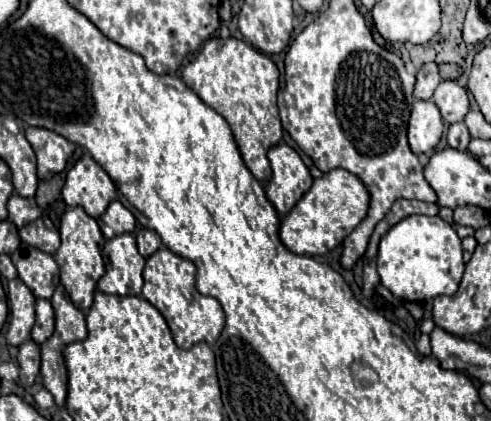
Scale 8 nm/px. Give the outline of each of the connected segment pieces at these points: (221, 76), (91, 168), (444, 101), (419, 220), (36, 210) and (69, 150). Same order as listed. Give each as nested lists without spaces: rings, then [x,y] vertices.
[[[213,36],[203,44],[197,58],[185,66],[181,78],[207,106],[229,122],[245,166],[261,184],[267,184],[271,178],[267,150],[283,136],[277,110],[279,70],[273,60],[243,40],[227,38],[219,42],[219,36]]]
[[[87,154],[67,172],[61,196],[67,208],[81,206],[89,216],[99,218],[111,200],[115,200],[115,184],[107,172]]]
[[[443,80],[433,94],[433,102],[441,110],[445,122],[461,122],[469,112],[469,98],[465,88],[461,88],[455,80]]]
[[[413,214],[397,222],[379,244],[377,272],[381,284],[391,290],[393,296],[409,302],[427,302],[435,296],[453,296],[463,278],[463,248],[457,232],[439,216]]]
[[[11,194],[9,202],[7,202],[7,212],[9,212],[9,220],[17,228],[27,226],[29,222],[33,222],[41,216],[41,208],[35,204],[35,200],[33,198],[23,198],[19,194]]]
[[[27,128],[25,136],[37,156],[39,180],[49,180],[51,176],[59,174],[75,150],[73,142],[45,128]]]

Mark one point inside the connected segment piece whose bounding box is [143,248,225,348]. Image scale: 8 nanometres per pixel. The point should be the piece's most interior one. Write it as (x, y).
(169, 285)

